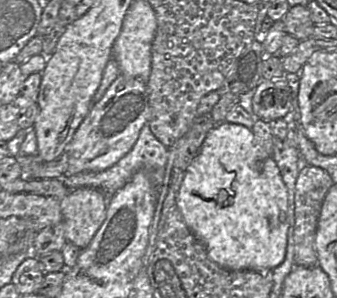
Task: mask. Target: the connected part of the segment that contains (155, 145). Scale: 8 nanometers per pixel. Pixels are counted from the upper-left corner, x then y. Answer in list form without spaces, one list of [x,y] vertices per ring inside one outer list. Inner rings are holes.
[[[147,123],[141,128],[137,141],[132,149],[117,163],[101,172],[82,172],[72,176],[62,176],[60,179],[70,190],[88,187],[95,188],[105,194],[113,194],[124,187],[137,171],[145,171],[158,193],[164,178],[165,167],[168,159],[168,148],[164,146],[152,133]]]

